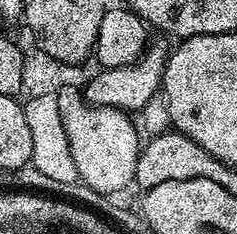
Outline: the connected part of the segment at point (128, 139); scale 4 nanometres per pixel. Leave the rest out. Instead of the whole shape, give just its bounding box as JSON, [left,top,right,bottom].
[57,86,142,196]

